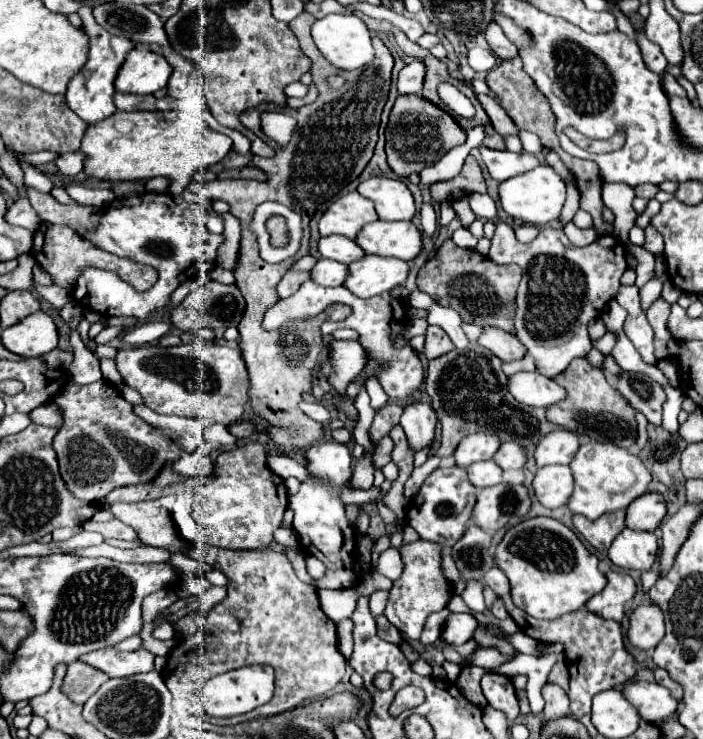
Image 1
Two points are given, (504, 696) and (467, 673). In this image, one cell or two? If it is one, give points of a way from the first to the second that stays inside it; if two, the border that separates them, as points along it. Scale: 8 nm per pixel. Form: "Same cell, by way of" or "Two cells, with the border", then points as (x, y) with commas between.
Two cells, with the border (487, 705), (487, 700), (484, 696), (481, 687), (481, 681), (485, 675), (488, 675), (492, 672)

